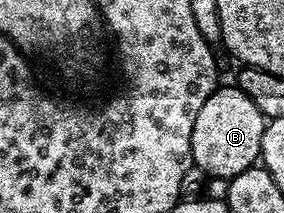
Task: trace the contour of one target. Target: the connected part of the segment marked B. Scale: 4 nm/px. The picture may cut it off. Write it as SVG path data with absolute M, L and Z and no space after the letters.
M235 86L217 87L215 92L206 98L198 118L194 118L192 135L192 163L198 169L209 172L212 176L231 178L242 174L242 170L253 167L260 160L260 147L266 117Z

